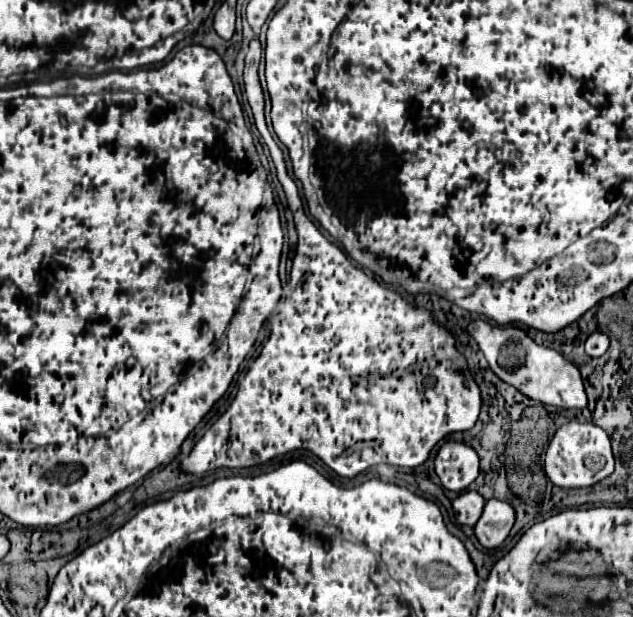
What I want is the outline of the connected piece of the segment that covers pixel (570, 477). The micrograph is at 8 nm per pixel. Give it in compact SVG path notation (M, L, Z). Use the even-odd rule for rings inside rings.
M565 423L557 429L555 437L551 439L547 451L545 451L545 463L543 469L547 477L559 485L559 487L589 487L605 479L613 473L613 453L609 435L593 425L593 423Z

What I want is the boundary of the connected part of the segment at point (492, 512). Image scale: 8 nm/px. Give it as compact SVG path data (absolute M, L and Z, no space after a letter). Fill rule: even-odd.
M489 499L485 503L483 515L475 523L473 531L475 531L477 541L483 547L493 549L493 547L499 547L507 539L513 523L515 523L513 507L509 503L505 503L505 501Z

